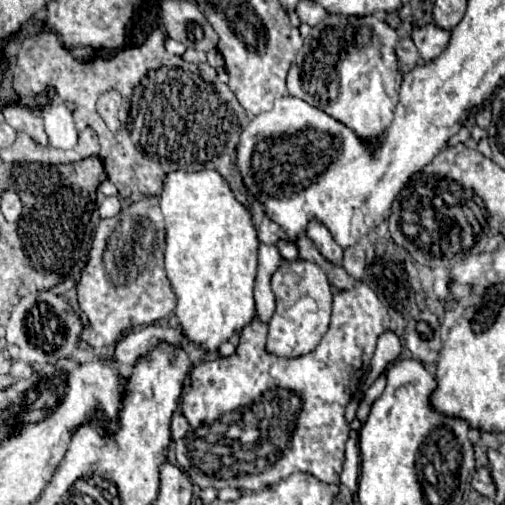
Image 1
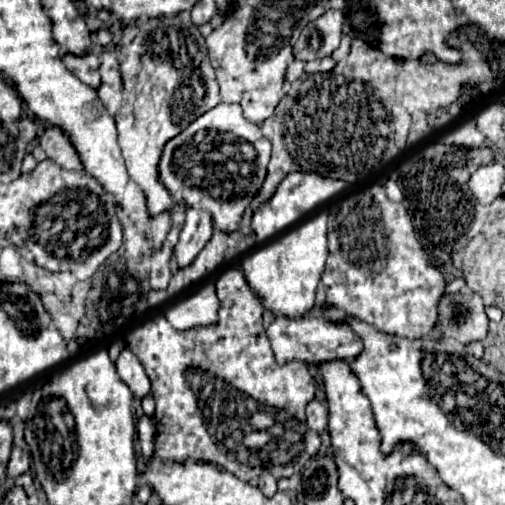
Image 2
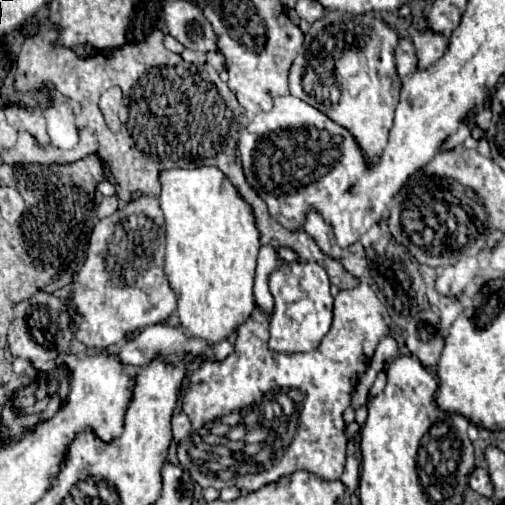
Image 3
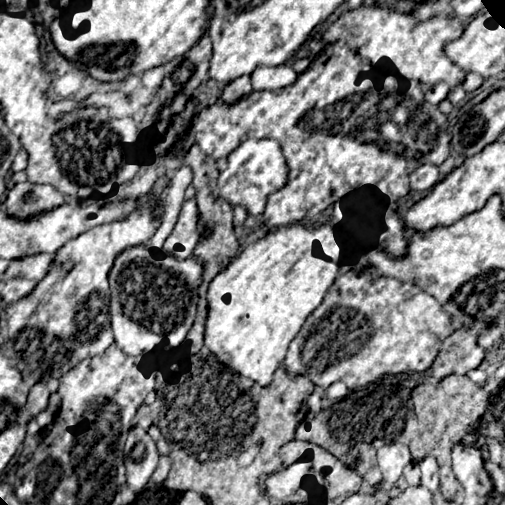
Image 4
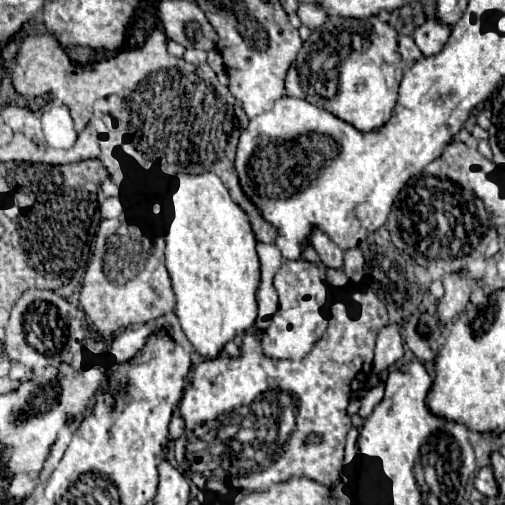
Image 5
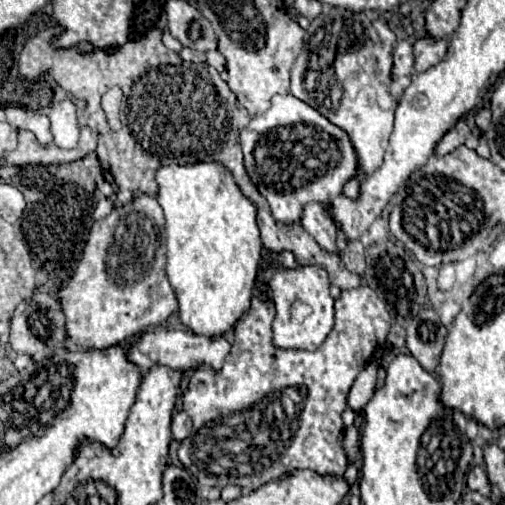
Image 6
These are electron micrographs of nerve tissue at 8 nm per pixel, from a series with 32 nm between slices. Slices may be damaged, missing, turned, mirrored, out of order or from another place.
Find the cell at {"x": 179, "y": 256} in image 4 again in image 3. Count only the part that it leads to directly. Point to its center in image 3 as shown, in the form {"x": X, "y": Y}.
{"x": 323, "y": 234}

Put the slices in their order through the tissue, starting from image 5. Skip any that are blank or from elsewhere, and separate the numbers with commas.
5, 1, 3, 6, 2, 4

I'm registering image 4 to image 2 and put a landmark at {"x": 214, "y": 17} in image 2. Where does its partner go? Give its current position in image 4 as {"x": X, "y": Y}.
{"x": 51, "y": 398}

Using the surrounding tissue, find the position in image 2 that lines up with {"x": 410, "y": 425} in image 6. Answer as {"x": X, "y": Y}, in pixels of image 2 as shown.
{"x": 85, "y": 409}

